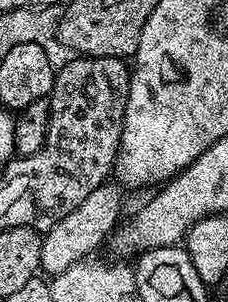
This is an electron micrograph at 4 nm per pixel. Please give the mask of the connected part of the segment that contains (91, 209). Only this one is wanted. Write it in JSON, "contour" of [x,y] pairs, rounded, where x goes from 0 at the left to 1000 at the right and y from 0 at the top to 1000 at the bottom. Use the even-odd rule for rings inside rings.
{"contour":[[[469,606],[404,632],[316,712],[281,712],[263,738],[246,738],[224,758],[197,762],[184,785],[184,874],[180,901],[232,911],[263,897],[298,897],[338,864],[373,864],[399,848],[408,825],[447,811],[447,795],[478,788],[522,742],[535,705],[535,639],[513,626],[522,616]],[[202,901],[202,904],[197,904]]]}

